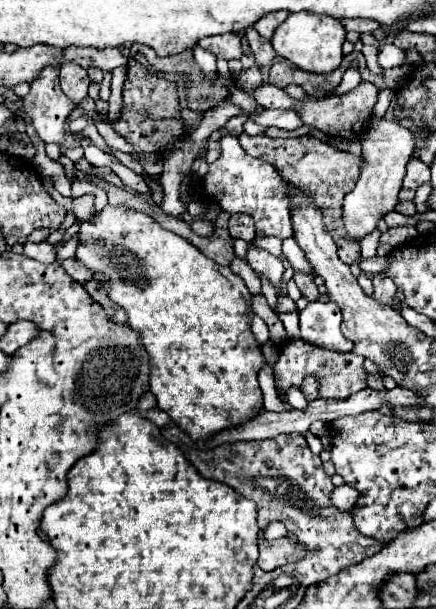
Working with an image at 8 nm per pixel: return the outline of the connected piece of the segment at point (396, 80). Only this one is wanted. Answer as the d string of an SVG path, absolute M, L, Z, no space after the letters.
M352 51L352 59L358 59L358 63L360 63L360 75L362 75L362 79L374 83L378 89L384 89L384 87L388 87L388 89L398 89L398 87L402 85L402 81L408 77L412 65L420 63L420 55L416 55L414 51L406 51L406 55L408 55L408 61L406 61L402 67L388 69L384 75L372 75L372 73L368 71L368 67L366 67L364 55L362 55L360 51Z

